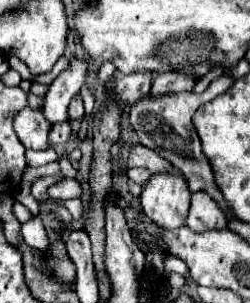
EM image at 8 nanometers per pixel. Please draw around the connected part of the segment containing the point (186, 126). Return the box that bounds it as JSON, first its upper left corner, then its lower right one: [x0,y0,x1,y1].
[130,76,232,208]

